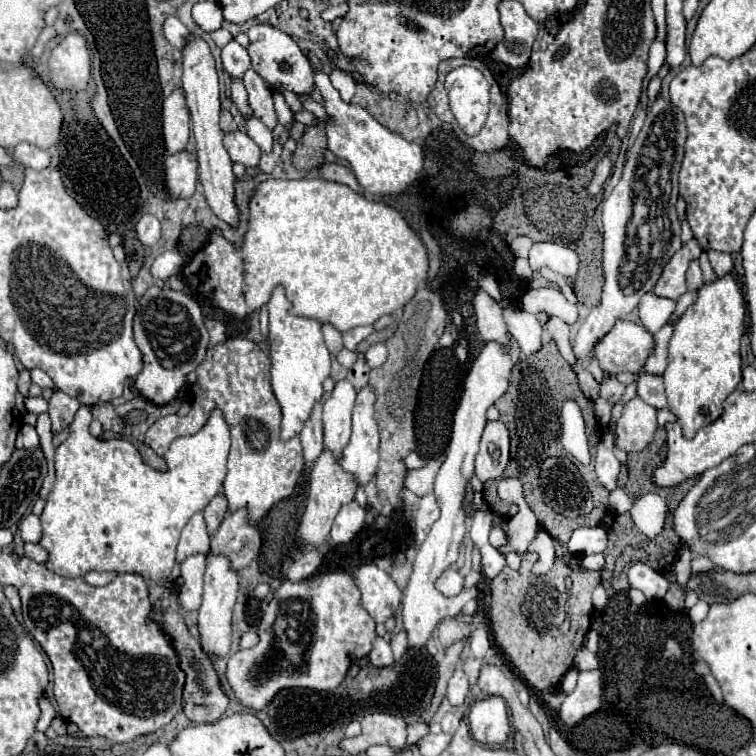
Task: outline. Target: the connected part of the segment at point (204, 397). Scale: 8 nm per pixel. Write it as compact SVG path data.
M228 338L226 342L210 348L206 352L204 362L186 376L186 384L192 392L192 410L180 418L180 416L164 416L158 422L154 422L150 426L150 430L146 432L146 444L158 454L164 456L170 442L178 436L190 436L196 434L204 422L210 410L220 408L226 416L226 422L230 426L232 432L232 450L228 456L228 474L224 480L224 494L228 498L228 506L230 512L238 510L238 508L248 508L248 518L250 522L260 522L262 516L280 500L288 498L294 488L296 482L304 470L304 454L302 454L302 444L300 438L290 438L290 440L280 440L280 422L282 422L282 412L280 412L280 404L274 398L272 386L270 386L270 360L266 356L266 352L256 346L250 340L244 338Z

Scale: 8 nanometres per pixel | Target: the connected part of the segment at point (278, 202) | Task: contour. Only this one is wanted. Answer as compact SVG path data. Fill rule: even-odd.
M322 178L262 182L250 200L250 230L244 238L244 246L234 248L220 232L214 232L206 248L194 254L182 270L192 290L206 294L218 308L236 318L244 318L264 306L272 290L282 284L298 316L330 322L340 332L374 324L380 316L402 310L416 294L426 272L426 248L398 210L384 202L368 200L344 184Z

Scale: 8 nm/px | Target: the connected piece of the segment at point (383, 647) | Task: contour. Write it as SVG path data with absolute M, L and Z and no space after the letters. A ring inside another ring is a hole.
M376 638L376 642L374 642L374 650L370 652L368 660L370 660L370 664L372 664L374 668L392 666L392 664L394 664L394 658L392 658L390 644L388 644L384 638Z

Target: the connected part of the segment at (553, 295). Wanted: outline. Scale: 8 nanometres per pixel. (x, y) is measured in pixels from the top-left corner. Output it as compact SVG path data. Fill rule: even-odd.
M538 288L538 290L530 290L522 296L522 308L530 314L538 314L538 312L546 312L550 316L558 316L562 320L566 320L568 324L576 322L576 306L570 304L556 288Z

